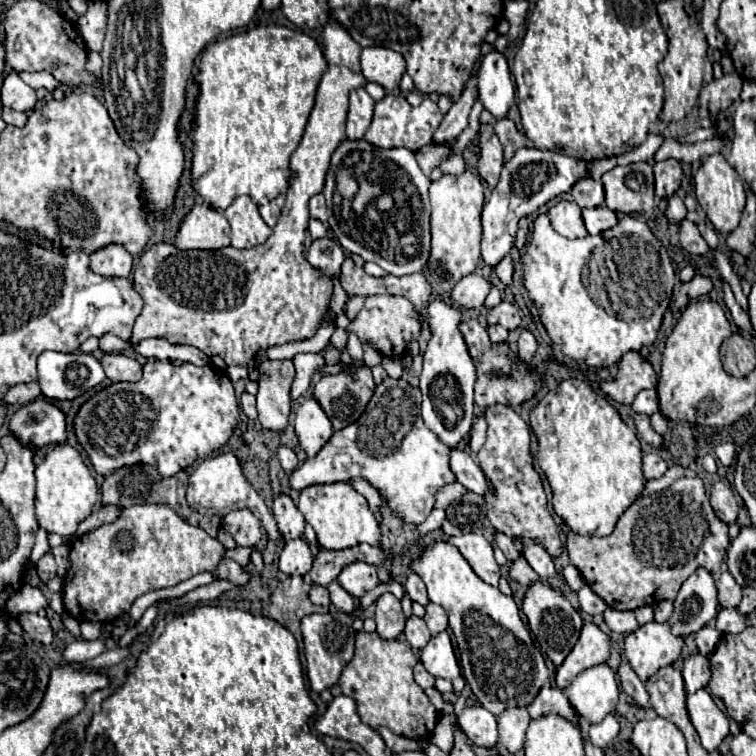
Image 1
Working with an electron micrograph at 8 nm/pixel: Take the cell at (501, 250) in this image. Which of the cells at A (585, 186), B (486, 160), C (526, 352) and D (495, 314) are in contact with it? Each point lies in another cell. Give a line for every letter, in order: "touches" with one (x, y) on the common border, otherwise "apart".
A: touches (578, 180)
B: touches (499, 177)
C: apart
D: apart

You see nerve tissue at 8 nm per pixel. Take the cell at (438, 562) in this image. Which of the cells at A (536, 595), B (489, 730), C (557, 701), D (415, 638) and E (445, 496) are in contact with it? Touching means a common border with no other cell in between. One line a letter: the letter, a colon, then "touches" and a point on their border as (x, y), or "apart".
A: touches (528, 627)
B: touches (486, 708)
C: touches (538, 692)
D: apart
E: apart

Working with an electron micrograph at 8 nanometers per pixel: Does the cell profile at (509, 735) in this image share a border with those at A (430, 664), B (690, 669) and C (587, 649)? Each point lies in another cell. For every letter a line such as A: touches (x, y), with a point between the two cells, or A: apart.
A: apart
B: apart
C: apart

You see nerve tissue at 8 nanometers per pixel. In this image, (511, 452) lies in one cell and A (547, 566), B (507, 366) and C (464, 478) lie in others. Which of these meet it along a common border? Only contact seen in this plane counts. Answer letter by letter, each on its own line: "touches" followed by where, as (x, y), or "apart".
A: touches (542, 546)
B: touches (497, 404)
C: touches (484, 476)

